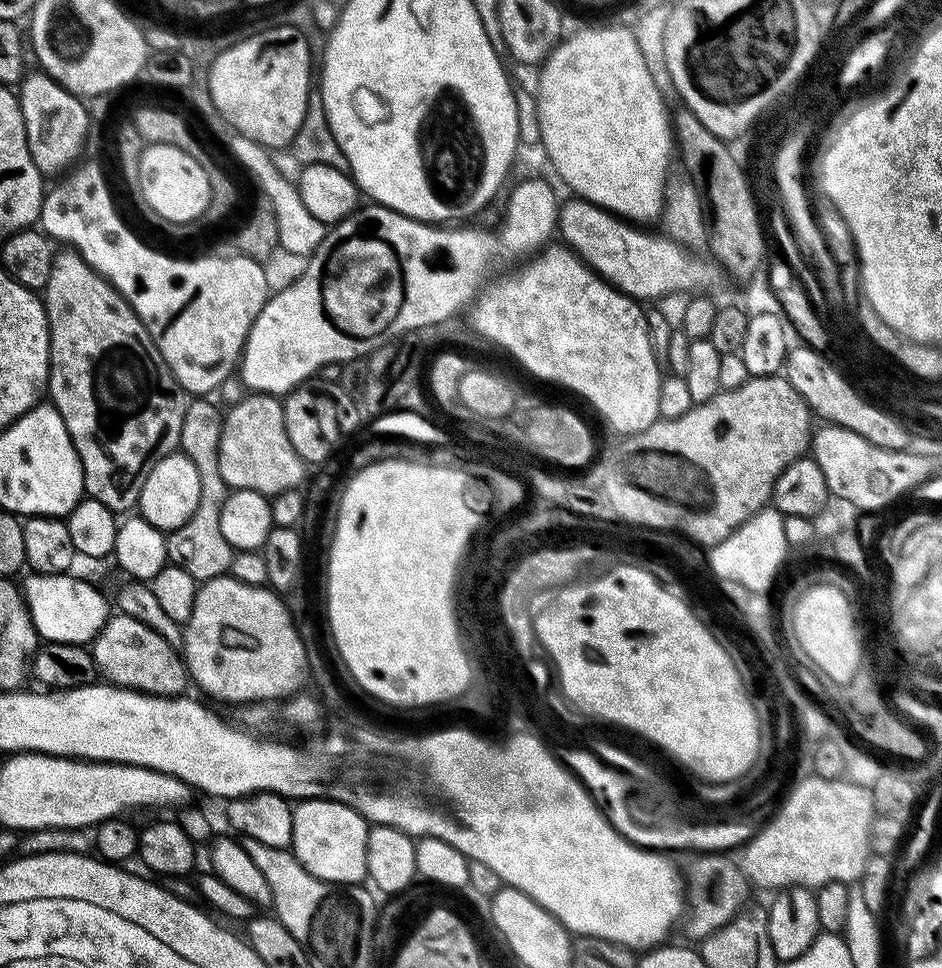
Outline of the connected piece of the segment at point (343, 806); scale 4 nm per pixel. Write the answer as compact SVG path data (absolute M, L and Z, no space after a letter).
M304 798L293 807L294 834L291 851L310 874L331 884L360 886L368 874L366 852L369 821L365 820L351 804L342 800L316 800Z

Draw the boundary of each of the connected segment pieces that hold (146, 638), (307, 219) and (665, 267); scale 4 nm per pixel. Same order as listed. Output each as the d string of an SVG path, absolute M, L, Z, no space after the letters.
M113 615L91 641L90 651L99 675L117 688L131 688L147 696L179 696L184 687L189 687L190 677L181 653L162 634L129 616Z
M230 136L228 142L239 164L244 166L258 180L261 193L267 198L271 211L272 222L280 242L281 251L296 255L308 256L314 247L318 246L319 239L325 233L323 221L311 217L294 191L291 179L284 176L272 162L273 157L254 142L247 141L239 136Z
M572 197L559 205L557 231L571 243L576 252L596 268L608 281L614 283L640 302L660 299L670 293L693 293L709 289L715 281L719 281L719 274L713 265L703 257L693 254L684 245L680 245L670 237L646 234L623 224L613 216L609 216L599 209L595 209L585 200Z

